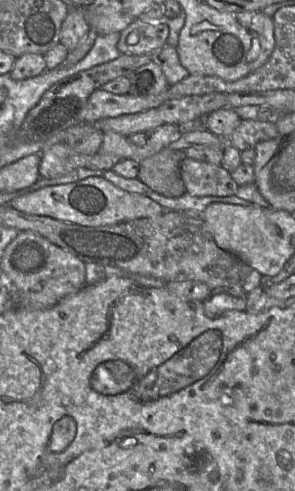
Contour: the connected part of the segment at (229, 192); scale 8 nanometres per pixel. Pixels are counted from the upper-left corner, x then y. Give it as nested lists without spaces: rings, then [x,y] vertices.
[[[184,157],[180,174],[186,193],[195,197],[232,196],[239,185],[221,165],[215,165]]]

